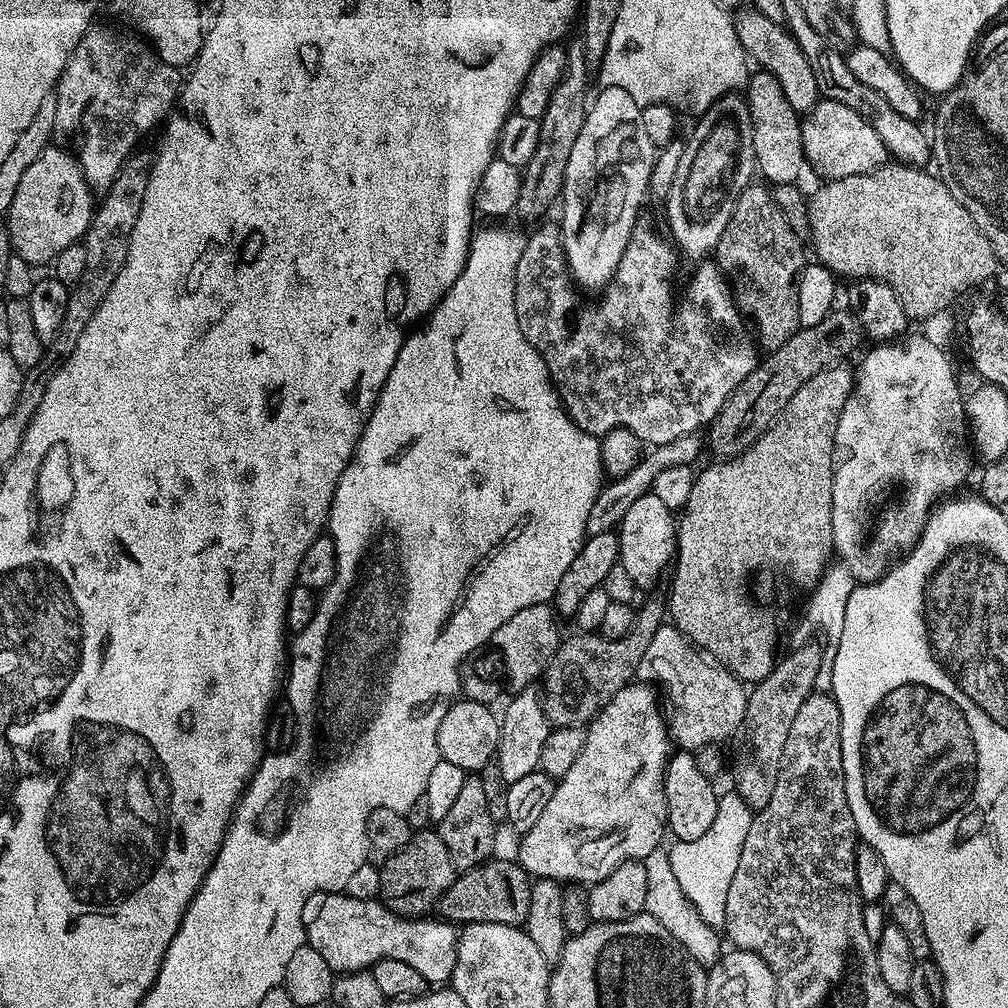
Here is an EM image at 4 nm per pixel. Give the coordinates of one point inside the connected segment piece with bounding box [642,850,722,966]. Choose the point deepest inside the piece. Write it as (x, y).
(664, 900)

